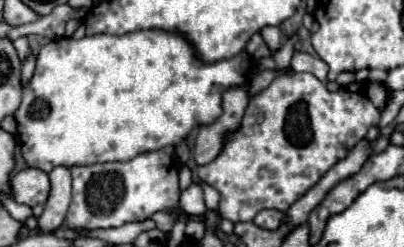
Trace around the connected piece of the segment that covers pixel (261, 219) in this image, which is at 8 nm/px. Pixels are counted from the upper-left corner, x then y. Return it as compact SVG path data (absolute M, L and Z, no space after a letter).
M260 210L260 214L256 214L254 218L254 224L266 230L276 230L282 222L282 216L284 214L280 210Z

